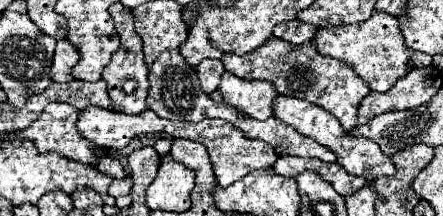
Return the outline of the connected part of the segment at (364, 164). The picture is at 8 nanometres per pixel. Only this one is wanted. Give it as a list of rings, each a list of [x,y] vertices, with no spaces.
[[[278,96],[276,102],[274,102],[274,114],[276,114],[278,120],[290,124],[300,134],[304,134],[304,136],[316,140],[318,144],[326,146],[328,150],[332,150],[336,154],[336,158],[338,158],[338,164],[342,168],[346,168],[350,174],[354,174],[354,176],[362,176],[366,180],[376,180],[380,176],[394,176],[396,174],[396,166],[392,164],[392,158],[382,154],[382,150],[380,150],[380,146],[376,142],[372,142],[370,138],[350,136],[348,132],[344,132],[338,118],[334,114],[330,114],[328,110],[324,110],[322,106],[316,106],[316,104],[308,102],[308,100]]]

